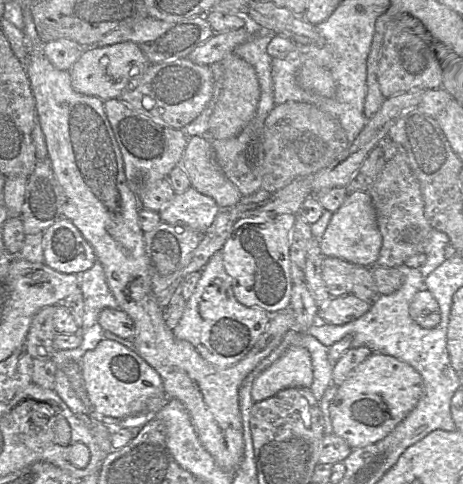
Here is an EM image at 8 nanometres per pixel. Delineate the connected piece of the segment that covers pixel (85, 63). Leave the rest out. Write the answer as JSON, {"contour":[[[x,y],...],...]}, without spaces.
{"contour":[[[131,41],[84,49],[70,69],[71,84],[75,91],[96,96],[102,101],[119,98],[121,93],[137,82],[149,66],[141,49]]]}

